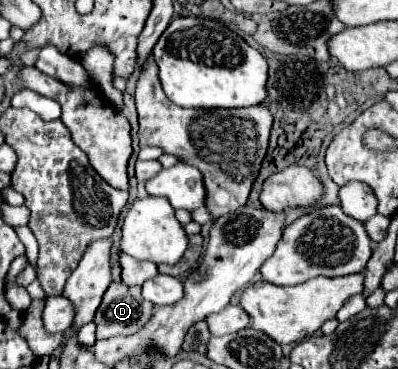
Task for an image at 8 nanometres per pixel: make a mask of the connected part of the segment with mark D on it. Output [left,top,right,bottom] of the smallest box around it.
[95,283,153,339]

